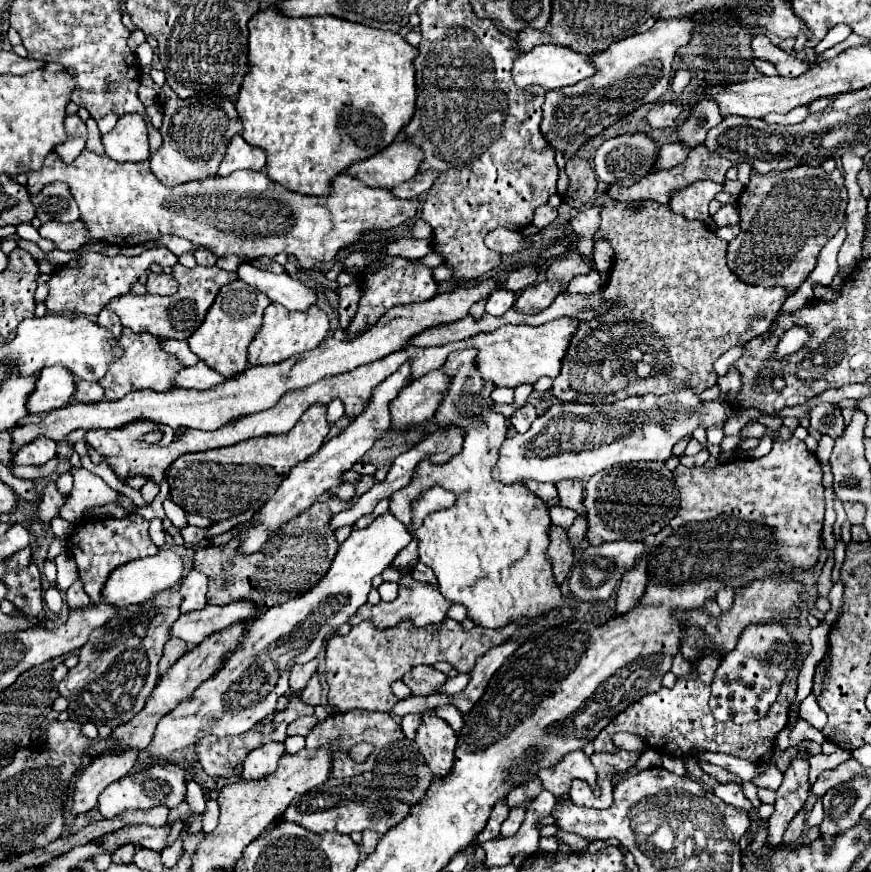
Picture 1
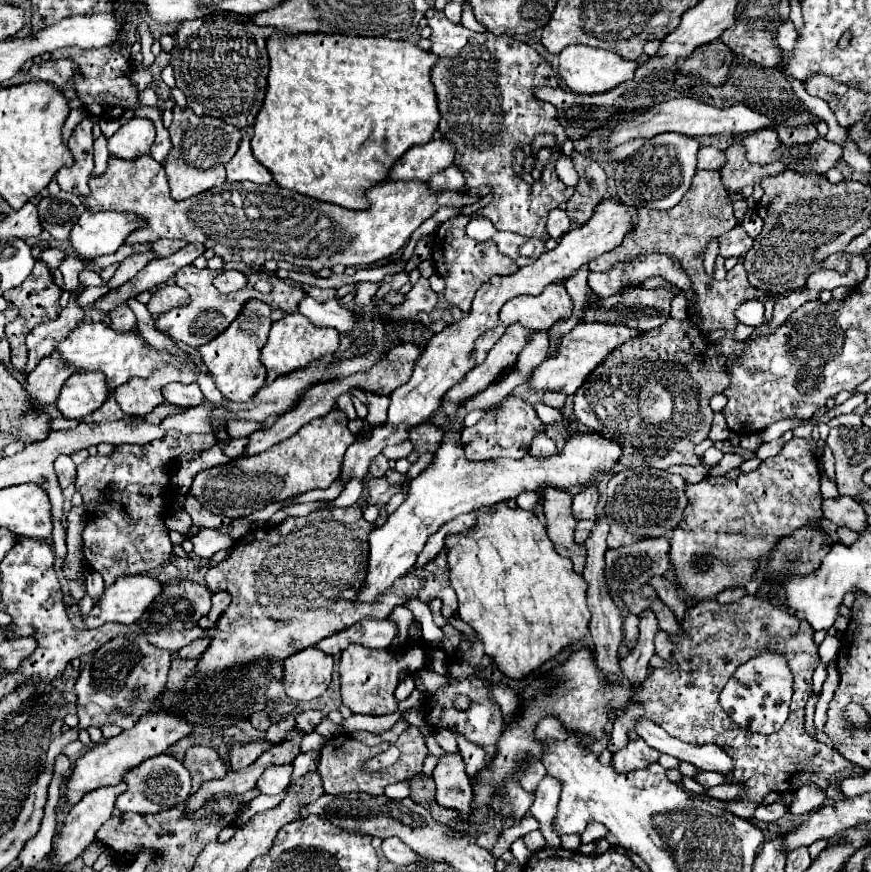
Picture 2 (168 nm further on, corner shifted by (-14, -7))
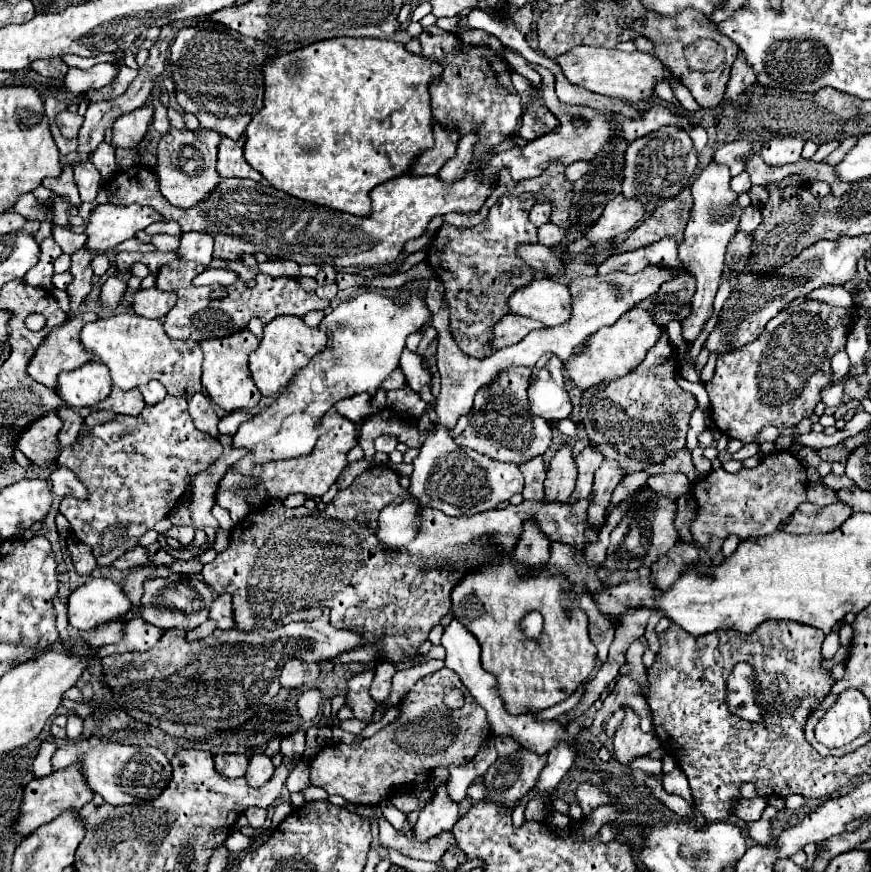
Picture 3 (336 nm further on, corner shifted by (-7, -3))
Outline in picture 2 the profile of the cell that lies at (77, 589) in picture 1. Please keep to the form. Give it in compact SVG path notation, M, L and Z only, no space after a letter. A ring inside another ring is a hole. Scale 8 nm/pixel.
M88 571L86 573L86 591L94 599L94 603L98 603L100 595L104 591L104 579L102 579L100 573L96 573L96 571Z

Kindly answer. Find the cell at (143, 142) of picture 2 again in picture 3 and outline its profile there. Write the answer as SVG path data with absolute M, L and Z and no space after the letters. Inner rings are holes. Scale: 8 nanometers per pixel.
M143 105L131 113L121 115L113 125L113 145L121 149L135 149L151 123L153 105Z

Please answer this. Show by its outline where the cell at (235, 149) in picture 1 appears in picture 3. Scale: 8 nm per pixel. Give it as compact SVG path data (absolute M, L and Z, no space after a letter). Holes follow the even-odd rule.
M243 135L237 141L223 137L219 143L217 171L221 177L249 177L253 181L259 181L261 175L243 157L243 145L245 145Z

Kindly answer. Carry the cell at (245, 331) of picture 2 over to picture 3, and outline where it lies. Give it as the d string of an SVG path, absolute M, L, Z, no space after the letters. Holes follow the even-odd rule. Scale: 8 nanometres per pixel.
M245 327L243 331L231 333L231 335L221 337L221 339L205 339L199 345L201 345L203 355L205 355L201 379L203 379L203 387L207 389L211 401L215 405L219 405L223 411L251 409L253 405L257 405L261 395L251 379L247 359L249 359L249 353L253 353L257 349L259 339Z

